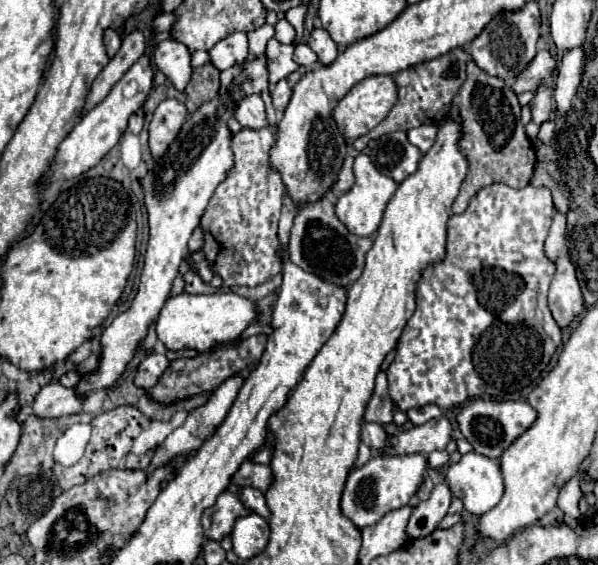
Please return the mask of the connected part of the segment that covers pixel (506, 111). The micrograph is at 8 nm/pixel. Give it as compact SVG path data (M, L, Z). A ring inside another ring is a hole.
M474 61L468 63L468 79L462 85L460 93L454 99L454 113L452 117L460 119L464 127L464 135L460 139L460 149L468 159L468 175L462 183L460 195L452 205L452 213L460 215L464 213L464 207L468 207L468 201L476 191L492 185L492 183L504 183L512 189L522 189L530 183L534 165L536 165L536 151L524 131L524 123L520 119L520 103L518 95L498 77L490 77L480 67L476 67Z

